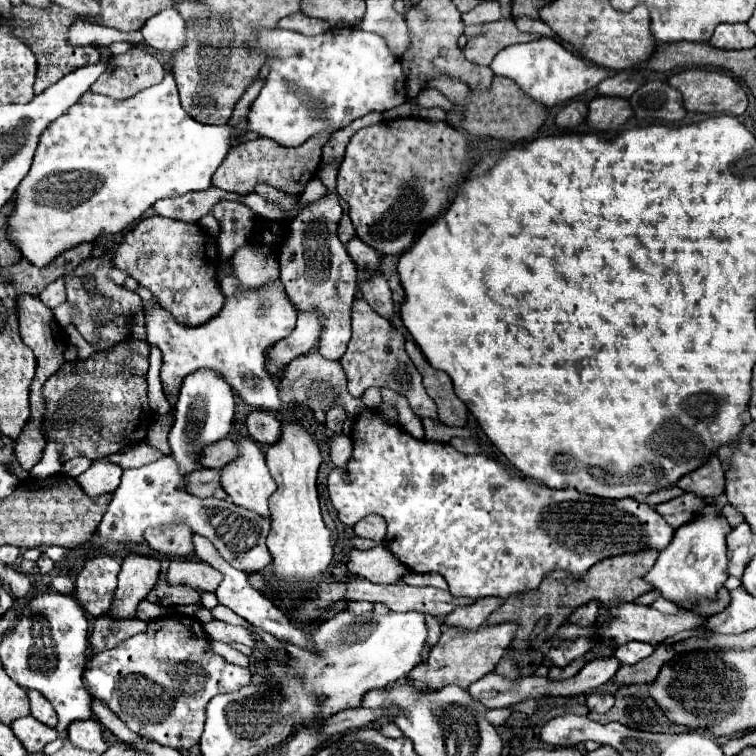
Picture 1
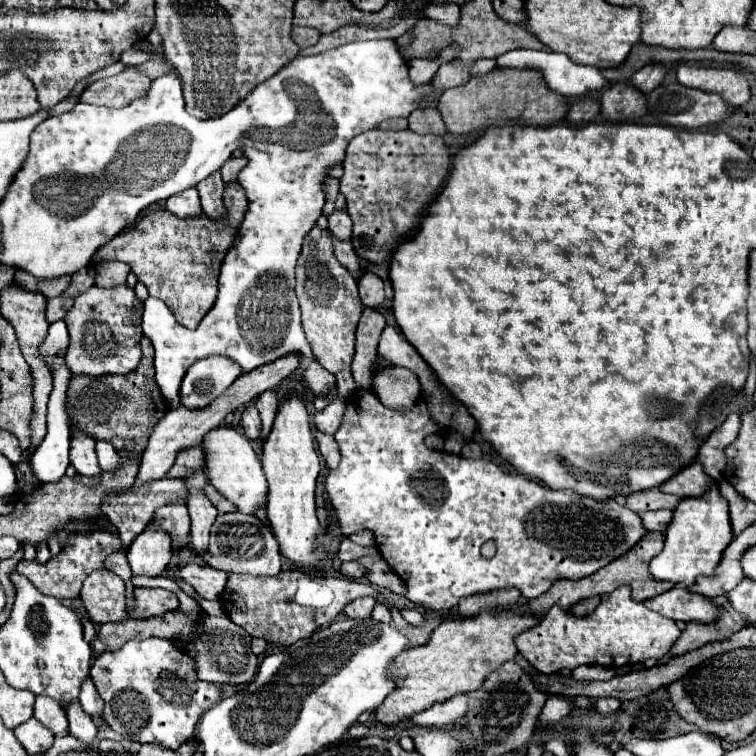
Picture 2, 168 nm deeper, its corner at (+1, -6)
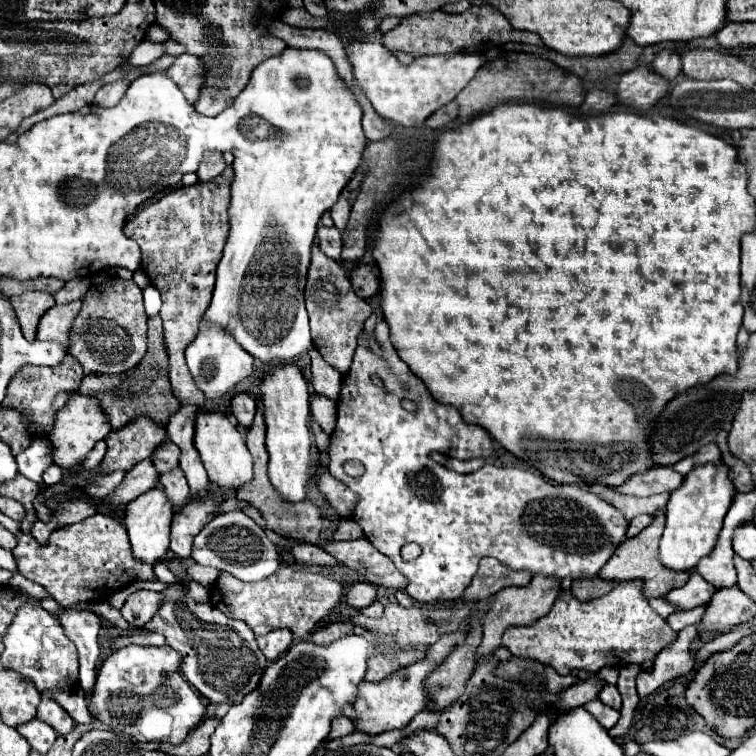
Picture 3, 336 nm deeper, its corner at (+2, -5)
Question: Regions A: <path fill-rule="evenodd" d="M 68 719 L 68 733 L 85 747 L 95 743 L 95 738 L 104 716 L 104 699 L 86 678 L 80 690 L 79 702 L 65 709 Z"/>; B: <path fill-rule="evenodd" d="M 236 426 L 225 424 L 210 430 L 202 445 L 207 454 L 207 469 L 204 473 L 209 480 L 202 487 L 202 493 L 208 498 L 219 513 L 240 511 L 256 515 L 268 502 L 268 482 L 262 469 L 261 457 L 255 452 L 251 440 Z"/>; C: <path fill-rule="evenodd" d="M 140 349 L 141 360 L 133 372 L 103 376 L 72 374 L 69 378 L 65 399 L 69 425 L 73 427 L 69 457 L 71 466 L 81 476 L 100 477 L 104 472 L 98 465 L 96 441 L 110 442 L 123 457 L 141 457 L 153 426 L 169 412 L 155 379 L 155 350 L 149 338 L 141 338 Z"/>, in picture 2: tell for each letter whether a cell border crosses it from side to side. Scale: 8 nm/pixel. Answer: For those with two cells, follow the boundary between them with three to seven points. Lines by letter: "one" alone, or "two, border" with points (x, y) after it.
A: two, border (79, 702), (81, 708), (98, 722)
B: two, border (209, 480), (211, 485), (237, 510)
C: two, border (73, 431), (86, 433), (95, 441)

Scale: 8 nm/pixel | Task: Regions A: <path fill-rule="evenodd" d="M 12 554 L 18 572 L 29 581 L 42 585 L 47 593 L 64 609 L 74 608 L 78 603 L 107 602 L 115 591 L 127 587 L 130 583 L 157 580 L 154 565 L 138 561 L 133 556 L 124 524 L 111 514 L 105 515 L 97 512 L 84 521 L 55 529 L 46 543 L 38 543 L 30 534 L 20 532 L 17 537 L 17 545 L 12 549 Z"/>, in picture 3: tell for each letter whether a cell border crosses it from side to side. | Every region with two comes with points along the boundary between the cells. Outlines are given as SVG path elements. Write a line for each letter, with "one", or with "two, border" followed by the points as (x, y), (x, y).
A: one

